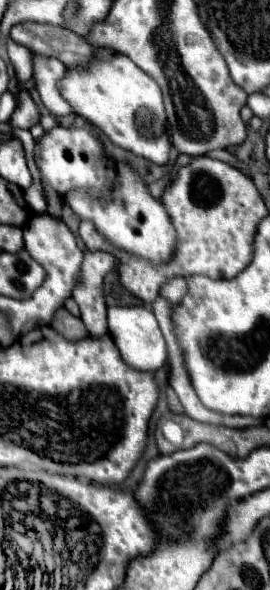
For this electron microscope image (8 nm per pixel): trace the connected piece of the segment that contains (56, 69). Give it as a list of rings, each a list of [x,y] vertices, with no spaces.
[[[38,54],[32,56],[32,78],[36,80],[36,90],[42,98],[42,104],[54,116],[66,116],[72,112],[56,88],[56,82],[64,76],[64,72],[66,66],[58,62],[58,58],[42,58]]]

